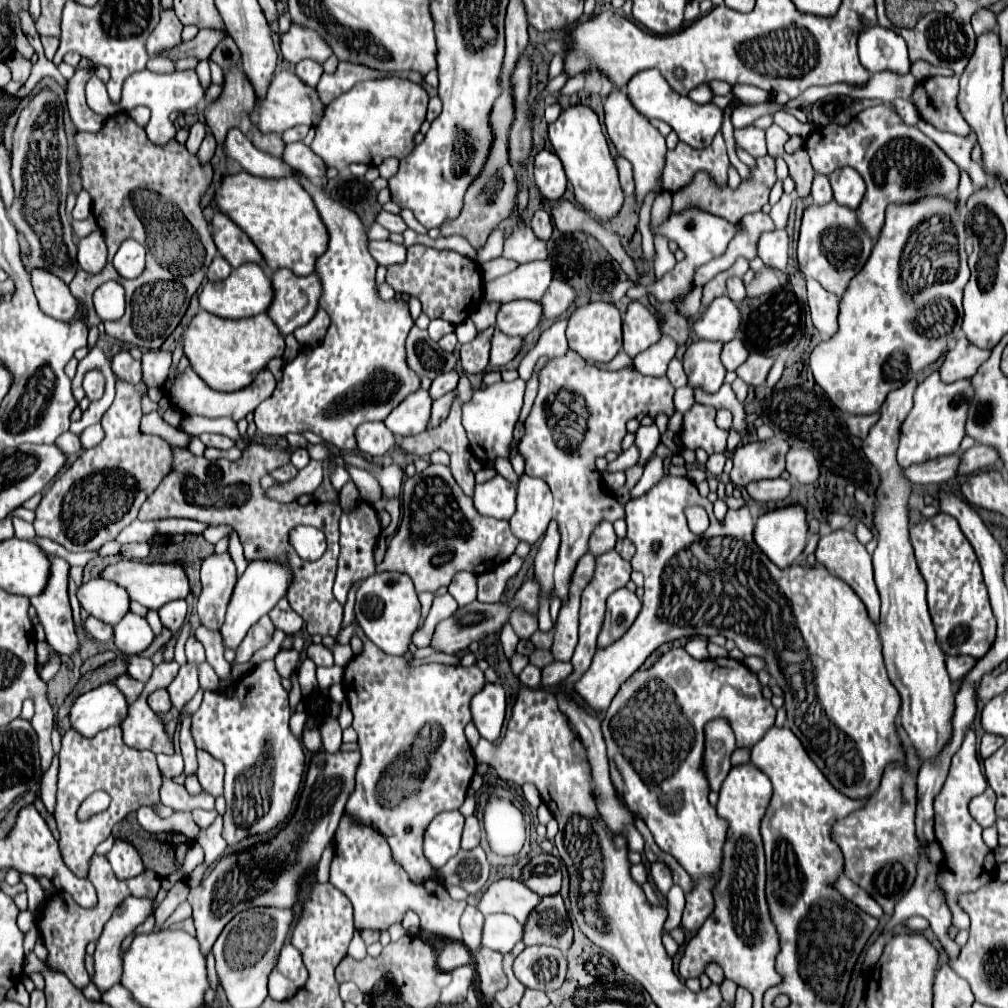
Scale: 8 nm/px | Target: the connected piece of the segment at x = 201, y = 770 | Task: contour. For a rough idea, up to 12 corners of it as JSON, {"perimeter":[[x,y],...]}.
{"perimeter":[[198,750],[198,782],[216,796],[224,794],[224,768]]}

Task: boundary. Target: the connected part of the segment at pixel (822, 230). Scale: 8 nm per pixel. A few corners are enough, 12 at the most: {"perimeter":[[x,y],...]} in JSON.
{"perimeter":[[804,210],[798,266],[838,298],[874,246],[854,210]]}

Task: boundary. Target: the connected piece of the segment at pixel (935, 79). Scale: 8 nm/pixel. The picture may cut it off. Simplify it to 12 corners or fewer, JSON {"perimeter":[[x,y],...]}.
{"perimeter":[[930,76],[912,92],[922,120],[968,136],[958,76]]}

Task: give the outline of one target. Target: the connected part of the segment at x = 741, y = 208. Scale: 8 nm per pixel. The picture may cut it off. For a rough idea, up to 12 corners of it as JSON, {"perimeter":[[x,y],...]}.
{"perimeter":[[756,158],[736,190],[706,172],[672,192],[674,210],[698,206],[740,222],[762,210],[776,182],[774,158]]}

